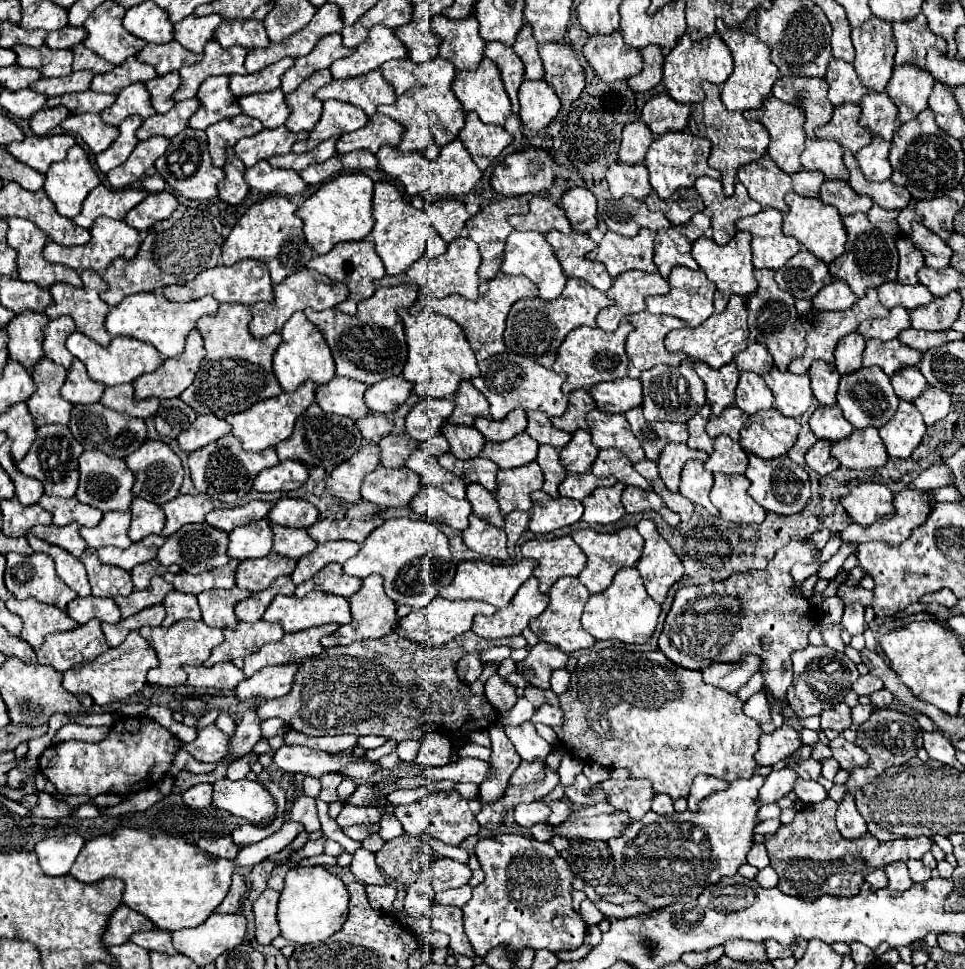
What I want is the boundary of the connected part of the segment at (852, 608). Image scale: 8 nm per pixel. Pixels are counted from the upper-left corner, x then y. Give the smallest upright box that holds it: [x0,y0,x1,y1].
[841,603,867,635]

